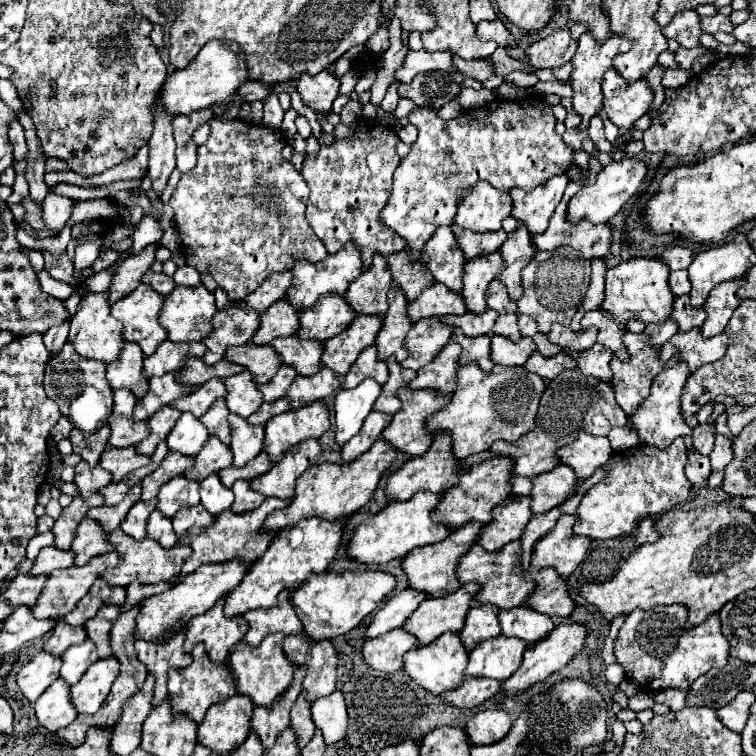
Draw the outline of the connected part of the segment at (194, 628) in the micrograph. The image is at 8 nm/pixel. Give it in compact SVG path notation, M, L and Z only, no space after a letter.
M225 598L217 600L217 604L209 608L209 612L195 616L187 624L183 652L191 652L193 646L201 642L215 664L225 662L229 648L243 640L245 632L249 630L249 624L245 622L243 616L225 618L223 604L225 604Z

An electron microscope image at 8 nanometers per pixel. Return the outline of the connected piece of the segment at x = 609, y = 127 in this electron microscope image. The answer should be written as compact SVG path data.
M600 108L597 114L603 120L605 137L611 143L615 142L615 140L617 140L618 128L609 120L609 118L607 118L603 108Z

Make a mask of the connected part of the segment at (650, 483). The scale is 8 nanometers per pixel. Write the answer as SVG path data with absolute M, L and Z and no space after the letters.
M677 438L669 448L659 450L653 446L635 446L625 452L611 454L605 468L605 478L591 486L579 506L573 532L589 540L607 540L621 534L631 534L637 524L647 516L657 516L683 504L689 498L691 484L683 472L687 462L687 448L683 438Z

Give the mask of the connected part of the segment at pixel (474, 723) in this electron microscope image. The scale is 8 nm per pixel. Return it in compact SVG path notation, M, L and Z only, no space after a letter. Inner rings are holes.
M491 708L491 710L483 710L477 712L467 724L465 724L465 732L467 732L467 740L471 746L489 746L499 742L501 738L507 736L507 732L511 730L511 716L505 714L503 710Z

